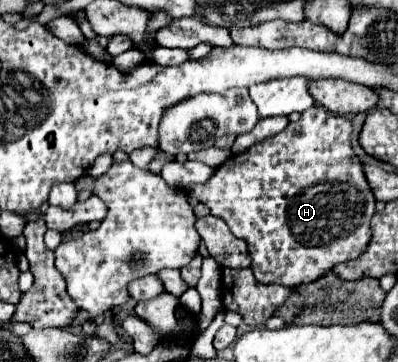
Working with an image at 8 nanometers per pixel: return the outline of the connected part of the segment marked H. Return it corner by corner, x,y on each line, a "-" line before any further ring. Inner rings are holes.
309,107
297,123
289,123
279,135
253,145
249,151
231,155
215,169
215,175
203,185
187,187
187,193
221,217
235,237
249,245
251,271
259,283
277,283
295,287
311,283
329,271
335,263
357,259
369,239
369,221
375,213
375,197
365,181
361,161
351,149
353,125
347,117
329,113
321,107

